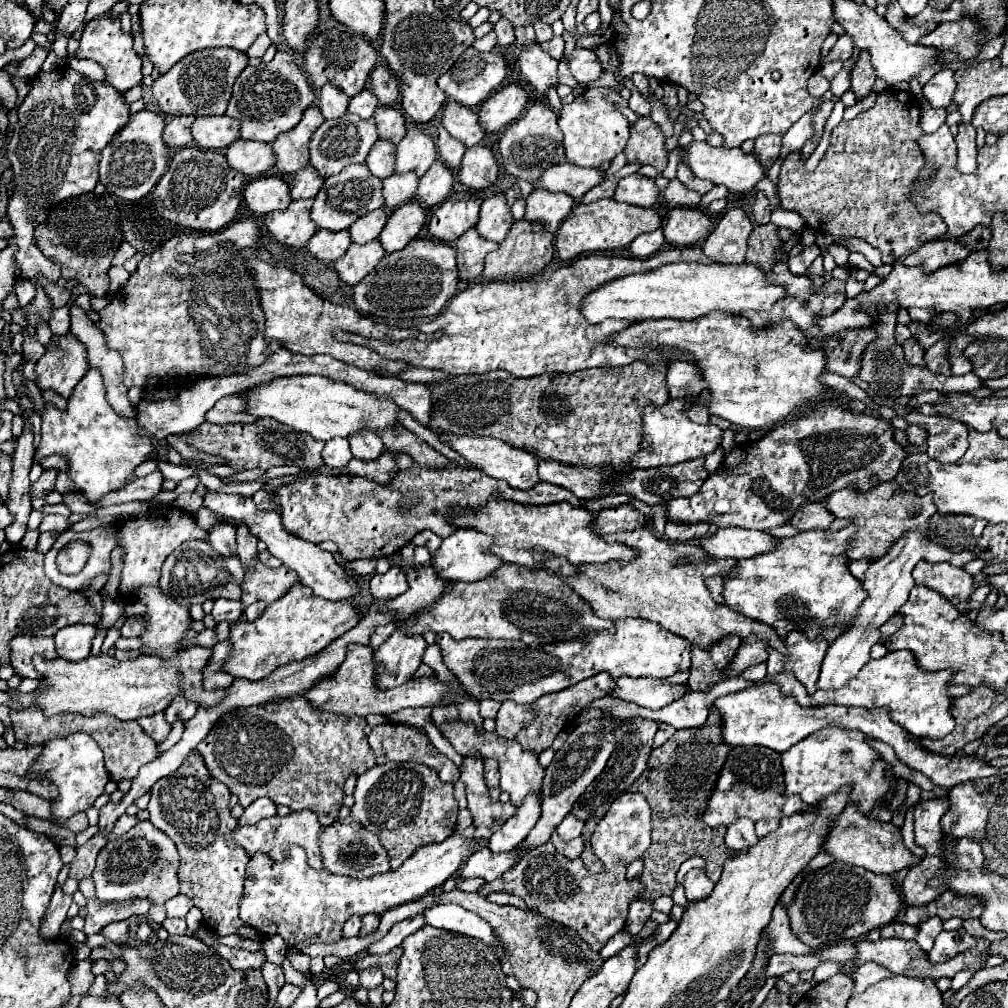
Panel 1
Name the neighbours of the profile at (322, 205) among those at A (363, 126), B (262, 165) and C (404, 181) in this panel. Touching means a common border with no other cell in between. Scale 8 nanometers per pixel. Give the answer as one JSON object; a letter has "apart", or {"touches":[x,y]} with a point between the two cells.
{"A":{"touches":[343,168]},"B":"apart","C":{"touches":[383,194]}}

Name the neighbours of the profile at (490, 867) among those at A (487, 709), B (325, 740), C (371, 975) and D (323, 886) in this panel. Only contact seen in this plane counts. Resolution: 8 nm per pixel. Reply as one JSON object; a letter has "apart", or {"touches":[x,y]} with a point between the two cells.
{"A":"apart","B":"apart","C":"apart","D":{"touches":[470,858]}}

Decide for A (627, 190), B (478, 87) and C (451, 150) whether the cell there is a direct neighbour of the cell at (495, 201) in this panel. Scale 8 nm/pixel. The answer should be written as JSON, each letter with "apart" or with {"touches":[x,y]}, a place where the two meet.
{"A":"apart","B":"apart","C":"apart"}

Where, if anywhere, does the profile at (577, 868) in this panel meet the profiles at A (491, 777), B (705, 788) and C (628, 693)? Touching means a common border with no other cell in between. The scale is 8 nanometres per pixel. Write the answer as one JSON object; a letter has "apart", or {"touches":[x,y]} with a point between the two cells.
{"A":"apart","B":{"touches":[651,817]},"C":"apart"}

